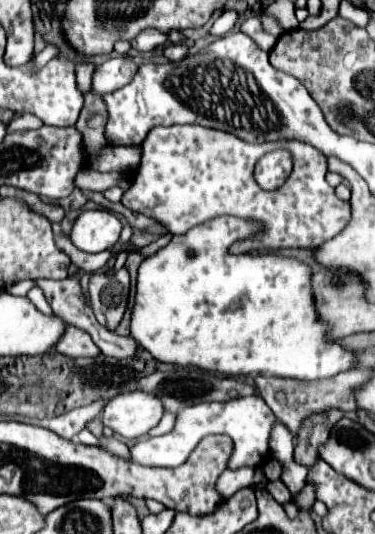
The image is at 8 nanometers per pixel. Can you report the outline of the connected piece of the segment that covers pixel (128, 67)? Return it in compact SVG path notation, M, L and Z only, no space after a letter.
M128 56L110 58L104 64L100 64L92 78L92 88L98 94L112 94L114 90L120 90L136 76L136 62Z

